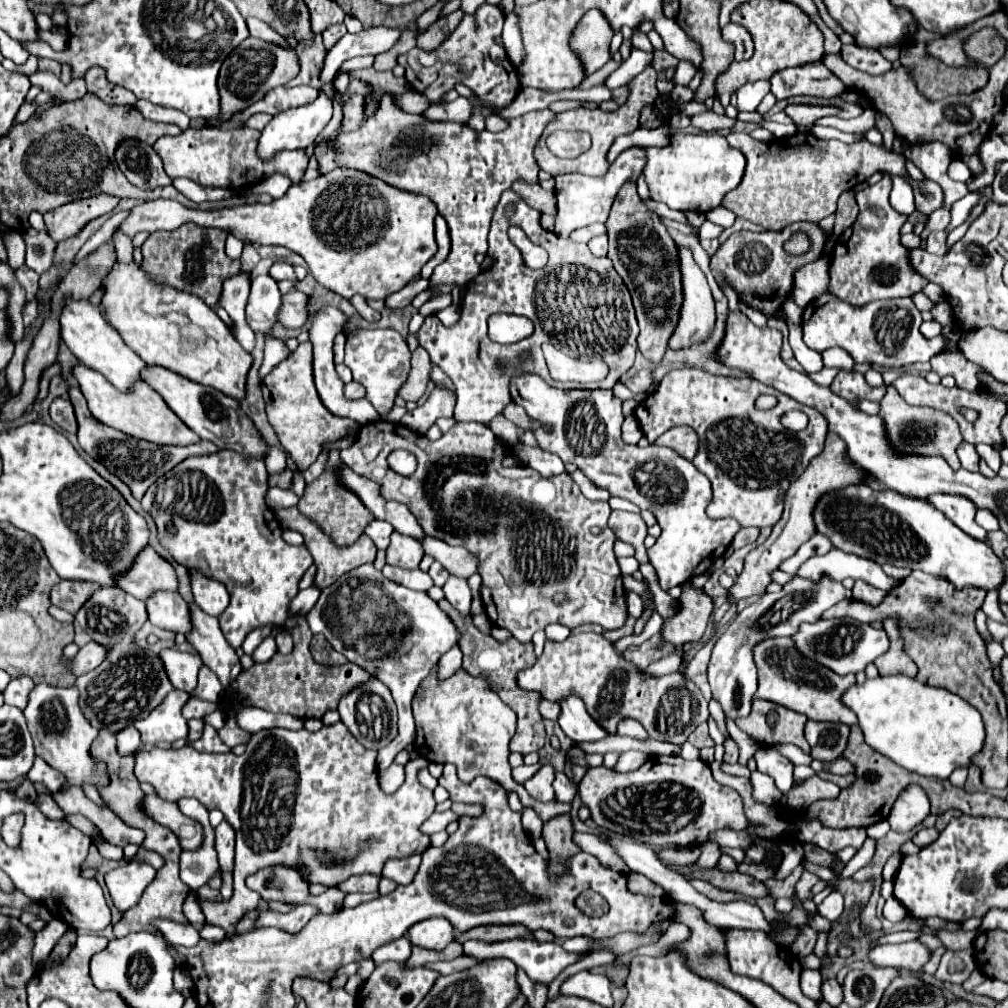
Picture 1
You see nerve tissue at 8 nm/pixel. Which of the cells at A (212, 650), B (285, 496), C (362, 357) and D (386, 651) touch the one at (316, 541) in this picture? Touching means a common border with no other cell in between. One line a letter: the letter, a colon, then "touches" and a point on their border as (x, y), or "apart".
A: touches (309, 552)
B: touches (284, 508)
C: apart
D: touches (346, 572)

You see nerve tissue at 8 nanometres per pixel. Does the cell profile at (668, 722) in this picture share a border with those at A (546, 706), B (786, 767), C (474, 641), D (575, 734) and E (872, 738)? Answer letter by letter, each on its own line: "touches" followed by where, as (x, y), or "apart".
A: touches (550, 700)
B: apart
C: touches (524, 688)
D: touches (584, 705)
E: apart

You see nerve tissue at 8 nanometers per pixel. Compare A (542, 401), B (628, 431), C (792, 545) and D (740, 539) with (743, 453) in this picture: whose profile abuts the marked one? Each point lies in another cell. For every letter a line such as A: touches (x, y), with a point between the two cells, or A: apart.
A: touches (712, 495)
B: touches (639, 424)
C: touches (798, 478)
D: touches (751, 526)

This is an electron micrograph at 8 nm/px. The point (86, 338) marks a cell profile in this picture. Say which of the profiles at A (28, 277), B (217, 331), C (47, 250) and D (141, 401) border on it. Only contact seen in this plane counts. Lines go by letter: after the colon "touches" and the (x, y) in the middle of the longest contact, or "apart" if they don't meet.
A: apart
B: touches (121, 336)
C: apart
D: touches (108, 380)

